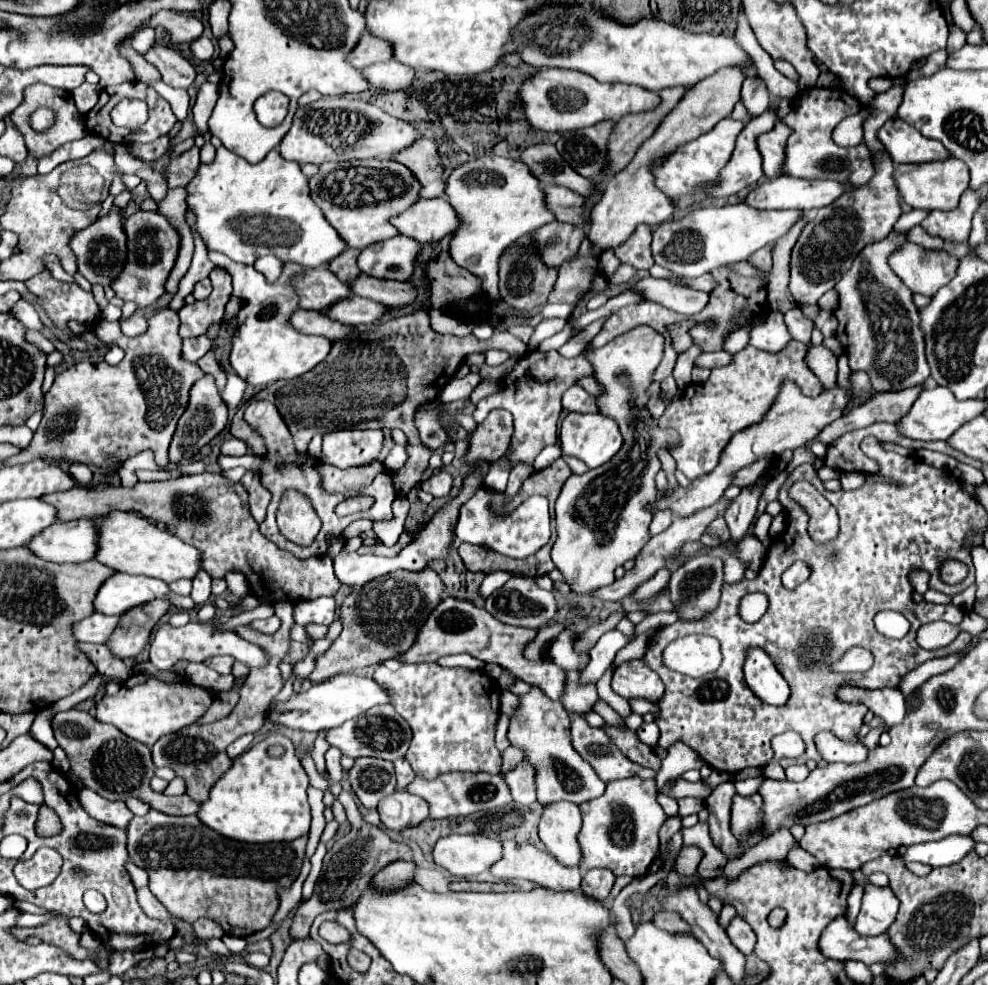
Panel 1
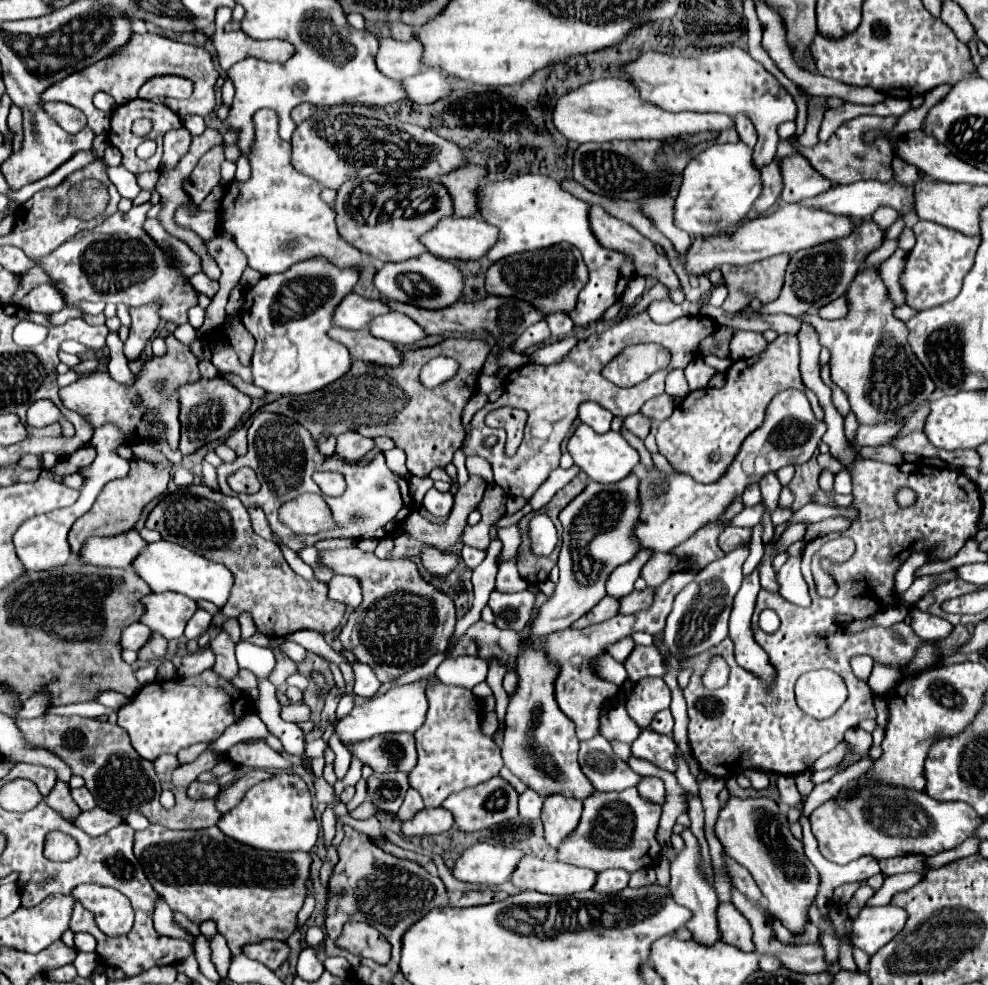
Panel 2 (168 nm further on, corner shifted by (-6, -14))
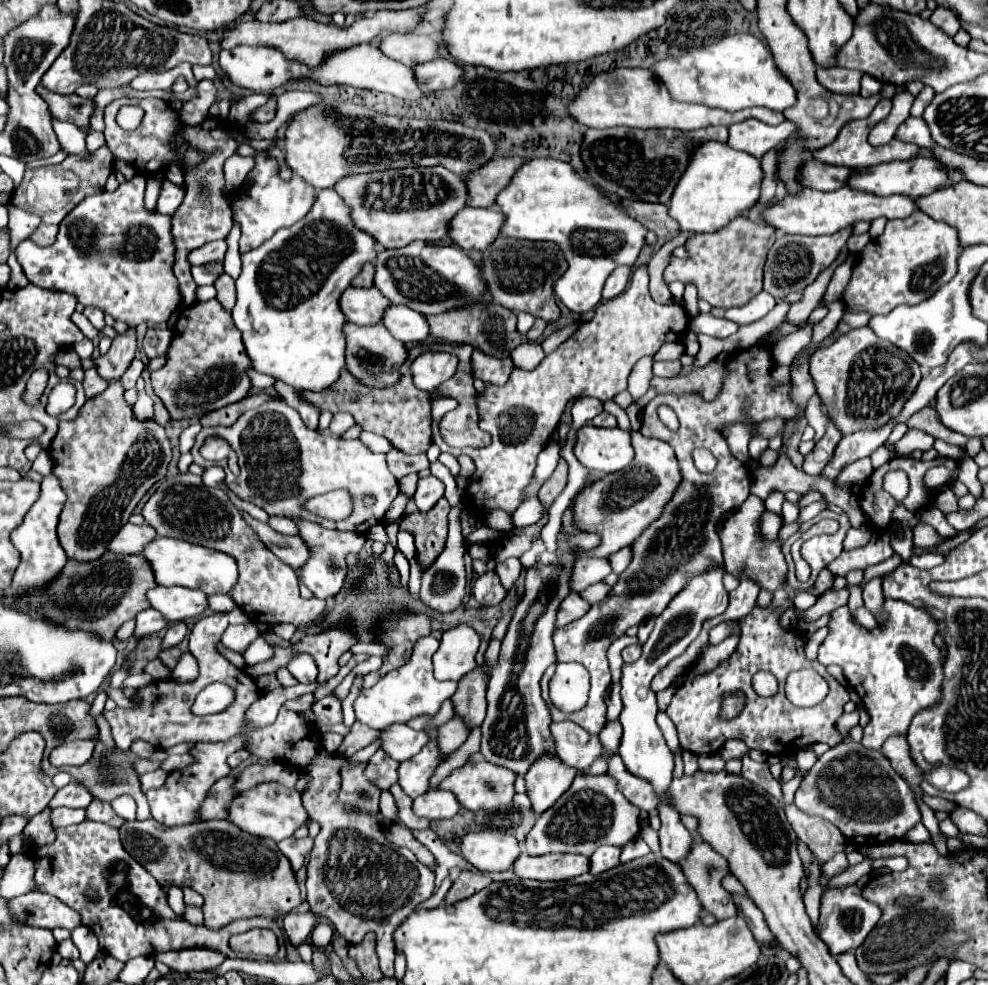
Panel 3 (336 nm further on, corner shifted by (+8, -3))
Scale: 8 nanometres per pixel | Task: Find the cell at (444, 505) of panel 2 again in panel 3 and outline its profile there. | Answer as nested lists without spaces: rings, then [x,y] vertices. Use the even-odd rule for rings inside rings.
[[[429,475],[429,477],[419,479],[417,491],[413,495],[413,501],[419,507],[419,511],[429,511],[443,497],[443,493],[445,493],[443,481],[439,481],[437,477]]]

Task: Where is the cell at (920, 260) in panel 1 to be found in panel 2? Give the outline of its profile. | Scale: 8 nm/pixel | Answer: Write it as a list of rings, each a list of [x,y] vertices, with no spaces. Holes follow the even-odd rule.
[[[897,250],[891,258],[887,258],[885,262],[879,264],[879,276],[883,278],[883,282],[889,290],[889,296],[897,306],[905,304],[905,292],[901,282],[899,282],[899,278],[901,278],[899,274],[905,268],[905,258],[907,258],[907,252]]]

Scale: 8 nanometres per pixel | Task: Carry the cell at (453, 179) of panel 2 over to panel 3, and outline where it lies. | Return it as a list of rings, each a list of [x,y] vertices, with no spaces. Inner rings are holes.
[[[495,157],[493,161],[489,161],[489,165],[483,165],[481,169],[465,175],[469,185],[469,205],[493,207],[499,191],[509,185],[523,163],[525,159],[521,157]]]

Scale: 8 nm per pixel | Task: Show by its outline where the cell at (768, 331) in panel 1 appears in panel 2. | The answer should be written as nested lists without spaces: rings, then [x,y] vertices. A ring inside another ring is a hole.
[[[737,330],[733,340],[731,340],[731,358],[733,360],[743,360],[743,358],[753,358],[759,356],[767,348],[767,340],[759,332],[749,332],[749,330]]]

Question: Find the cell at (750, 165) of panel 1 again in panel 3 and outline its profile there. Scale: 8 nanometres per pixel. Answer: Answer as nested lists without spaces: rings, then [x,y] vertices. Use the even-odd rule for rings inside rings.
[[[737,33],[721,39],[719,43],[708,43],[686,51],[681,57],[659,61],[653,73],[667,85],[669,93],[673,93],[677,101],[703,103],[727,111],[741,111],[747,107],[785,111],[797,101],[795,87],[775,65],[767,45],[751,33]]]

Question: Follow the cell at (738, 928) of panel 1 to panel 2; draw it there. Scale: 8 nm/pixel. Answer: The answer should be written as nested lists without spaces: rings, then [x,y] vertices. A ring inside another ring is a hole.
[[[731,902],[719,904],[717,920],[719,920],[721,940],[725,944],[731,944],[743,952],[755,952],[751,924],[747,922],[745,916],[741,916],[739,910],[735,910],[735,906]]]

